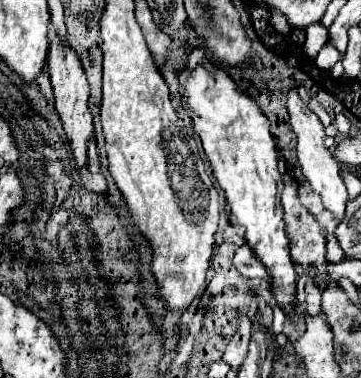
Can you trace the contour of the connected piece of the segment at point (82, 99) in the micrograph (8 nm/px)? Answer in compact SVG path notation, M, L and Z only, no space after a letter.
M51 36L49 38L47 68L49 68L49 78L51 78L51 84L53 84L53 94L55 94L55 110L59 112L63 130L69 138L69 146L71 146L71 152L73 152L73 160L77 162L77 170L83 170L85 164L89 162L87 152L89 152L89 146L91 146L91 140L93 140L93 134L95 134L91 112L87 108L89 84L87 84L83 66L79 62L77 54L71 50L71 46L65 40L61 40L59 36Z

